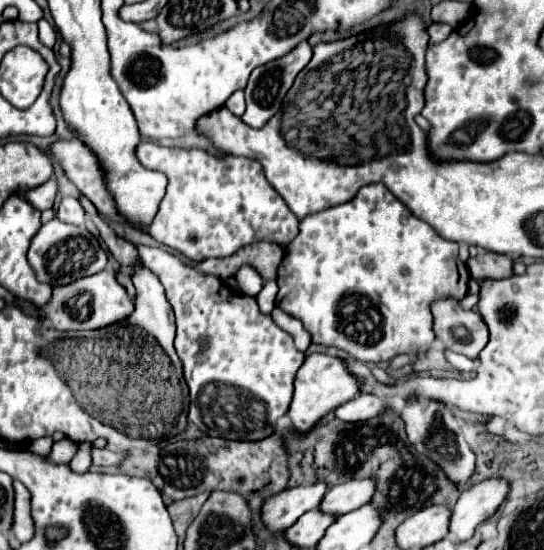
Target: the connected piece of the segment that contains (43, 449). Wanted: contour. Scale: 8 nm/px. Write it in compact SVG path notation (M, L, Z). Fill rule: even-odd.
M45 436L45 438L37 438L29 444L29 450L33 450L35 454L41 454L41 456L47 456L51 452L51 438Z

